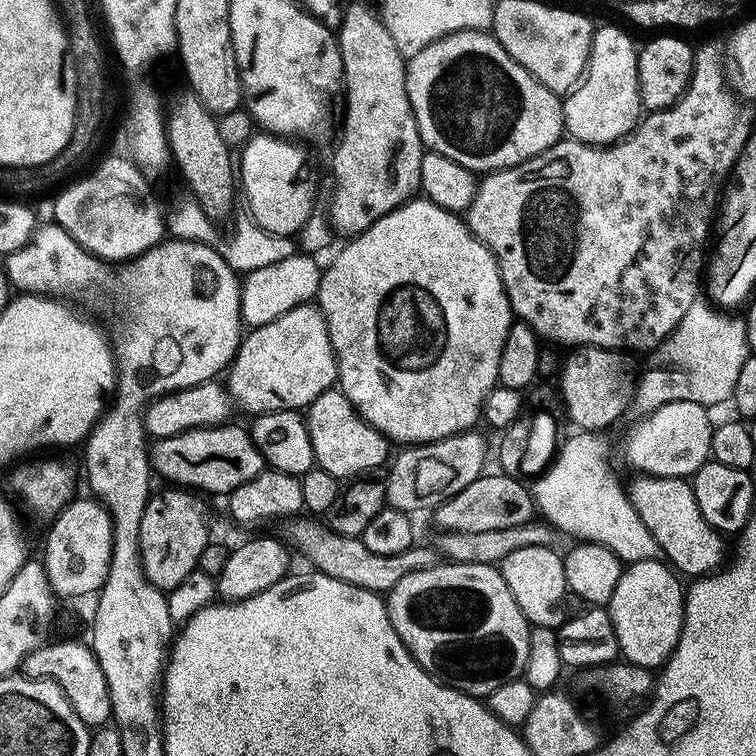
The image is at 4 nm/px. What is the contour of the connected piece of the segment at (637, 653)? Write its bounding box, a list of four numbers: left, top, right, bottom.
[606,559,684,670]

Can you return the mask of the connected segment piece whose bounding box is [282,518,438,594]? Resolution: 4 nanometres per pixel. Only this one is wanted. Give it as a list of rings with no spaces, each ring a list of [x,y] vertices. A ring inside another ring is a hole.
[[[312,518],[289,519],[283,528],[283,539],[295,551],[297,548],[312,563],[309,565],[315,571],[326,574],[330,578],[338,578],[338,582],[346,582],[350,586],[358,586],[362,590],[370,590],[377,594],[391,592],[394,586],[398,586],[398,582],[402,582],[402,578],[406,578],[406,574],[414,574],[414,570],[433,568],[438,562],[438,553],[432,546],[428,548],[413,546],[402,550],[402,554],[373,554],[371,550],[366,550],[366,546],[359,538],[339,536],[338,533],[330,531],[323,523]]]

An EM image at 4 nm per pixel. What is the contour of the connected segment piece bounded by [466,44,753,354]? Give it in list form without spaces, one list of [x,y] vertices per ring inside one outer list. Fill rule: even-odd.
[[[704,44],[701,48],[697,47],[694,52],[694,63],[692,65],[692,76],[688,79],[688,89],[685,90],[680,97],[677,98],[675,104],[669,108],[664,108],[661,112],[648,112],[633,128],[630,135],[624,137],[623,140],[617,140],[616,143],[607,146],[593,146],[584,144],[581,140],[571,138],[562,138],[554,146],[550,146],[542,154],[538,154],[534,158],[530,158],[526,162],[514,165],[513,168],[499,168],[497,172],[489,172],[477,183],[476,193],[470,202],[466,213],[466,223],[468,228],[477,238],[488,247],[490,254],[496,259],[496,265],[500,271],[500,277],[504,283],[504,292],[508,295],[508,304],[512,308],[513,317],[519,323],[528,325],[541,341],[549,340],[552,344],[565,344],[565,349],[575,350],[577,348],[611,348],[613,350],[623,350],[628,352],[645,352],[651,353],[660,347],[665,340],[671,336],[673,330],[678,326],[678,322],[682,322],[682,318],[686,314],[686,310],[690,310],[690,306],[697,303],[699,294],[702,292],[702,273],[706,268],[706,248],[704,252],[704,243],[709,243],[710,232],[708,236],[708,227],[713,227],[714,213],[718,208],[718,201],[722,196],[722,189],[725,187],[726,181],[732,171],[732,165],[735,164],[740,156],[740,151],[744,148],[744,143],[748,141],[748,133],[753,127],[752,120],[748,117],[748,112],[744,109],[745,105],[734,95],[731,88],[725,83],[724,62],[722,52],[719,47],[715,48],[712,44]]]

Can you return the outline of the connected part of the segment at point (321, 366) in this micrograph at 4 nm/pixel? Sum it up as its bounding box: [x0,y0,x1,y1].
[226,303,337,414]

